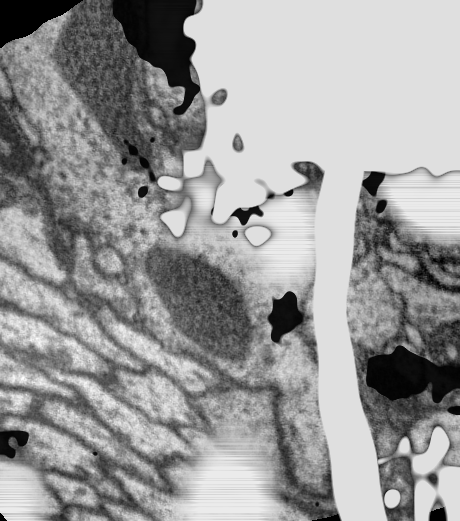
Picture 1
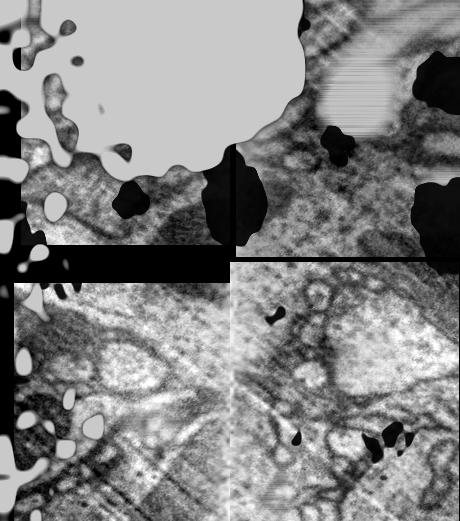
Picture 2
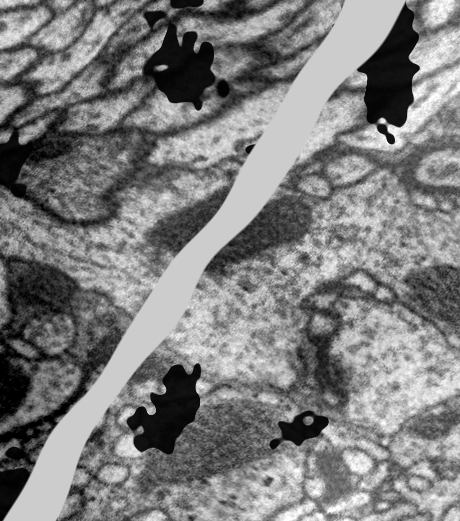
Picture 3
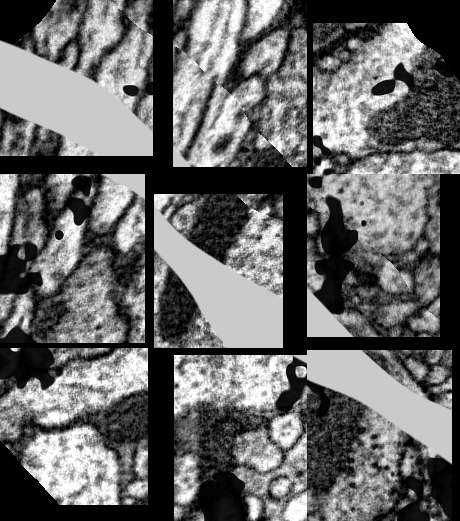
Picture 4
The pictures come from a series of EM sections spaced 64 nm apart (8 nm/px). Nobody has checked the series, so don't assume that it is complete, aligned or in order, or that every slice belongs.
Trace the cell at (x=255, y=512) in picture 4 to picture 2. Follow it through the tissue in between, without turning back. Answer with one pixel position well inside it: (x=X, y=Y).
(x=109, y=453)

